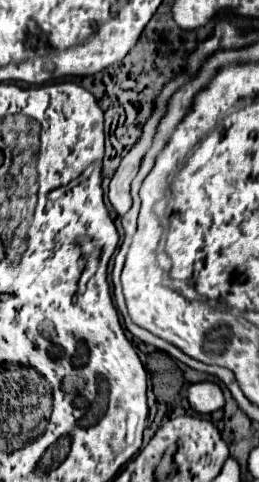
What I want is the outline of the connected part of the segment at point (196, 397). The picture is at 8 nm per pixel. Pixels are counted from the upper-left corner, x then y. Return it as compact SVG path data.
M212 382L192 384L188 388L188 402L190 408L198 414L212 414L214 410L220 410L224 406L222 390Z

